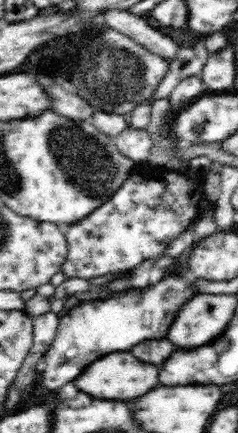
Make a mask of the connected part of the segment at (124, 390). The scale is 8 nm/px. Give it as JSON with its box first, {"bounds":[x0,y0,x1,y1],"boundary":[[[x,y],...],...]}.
{"bounds":[74,351,158,402],"boundary":[[[131,351],[112,353],[99,358],[96,362],[92,362],[74,380],[74,386],[80,392],[84,392],[92,398],[98,398],[98,400],[128,400],[129,402],[130,398],[136,398],[136,396],[148,392],[150,388],[154,388],[158,384],[158,374],[156,372],[158,372],[158,368],[138,362]]]}

